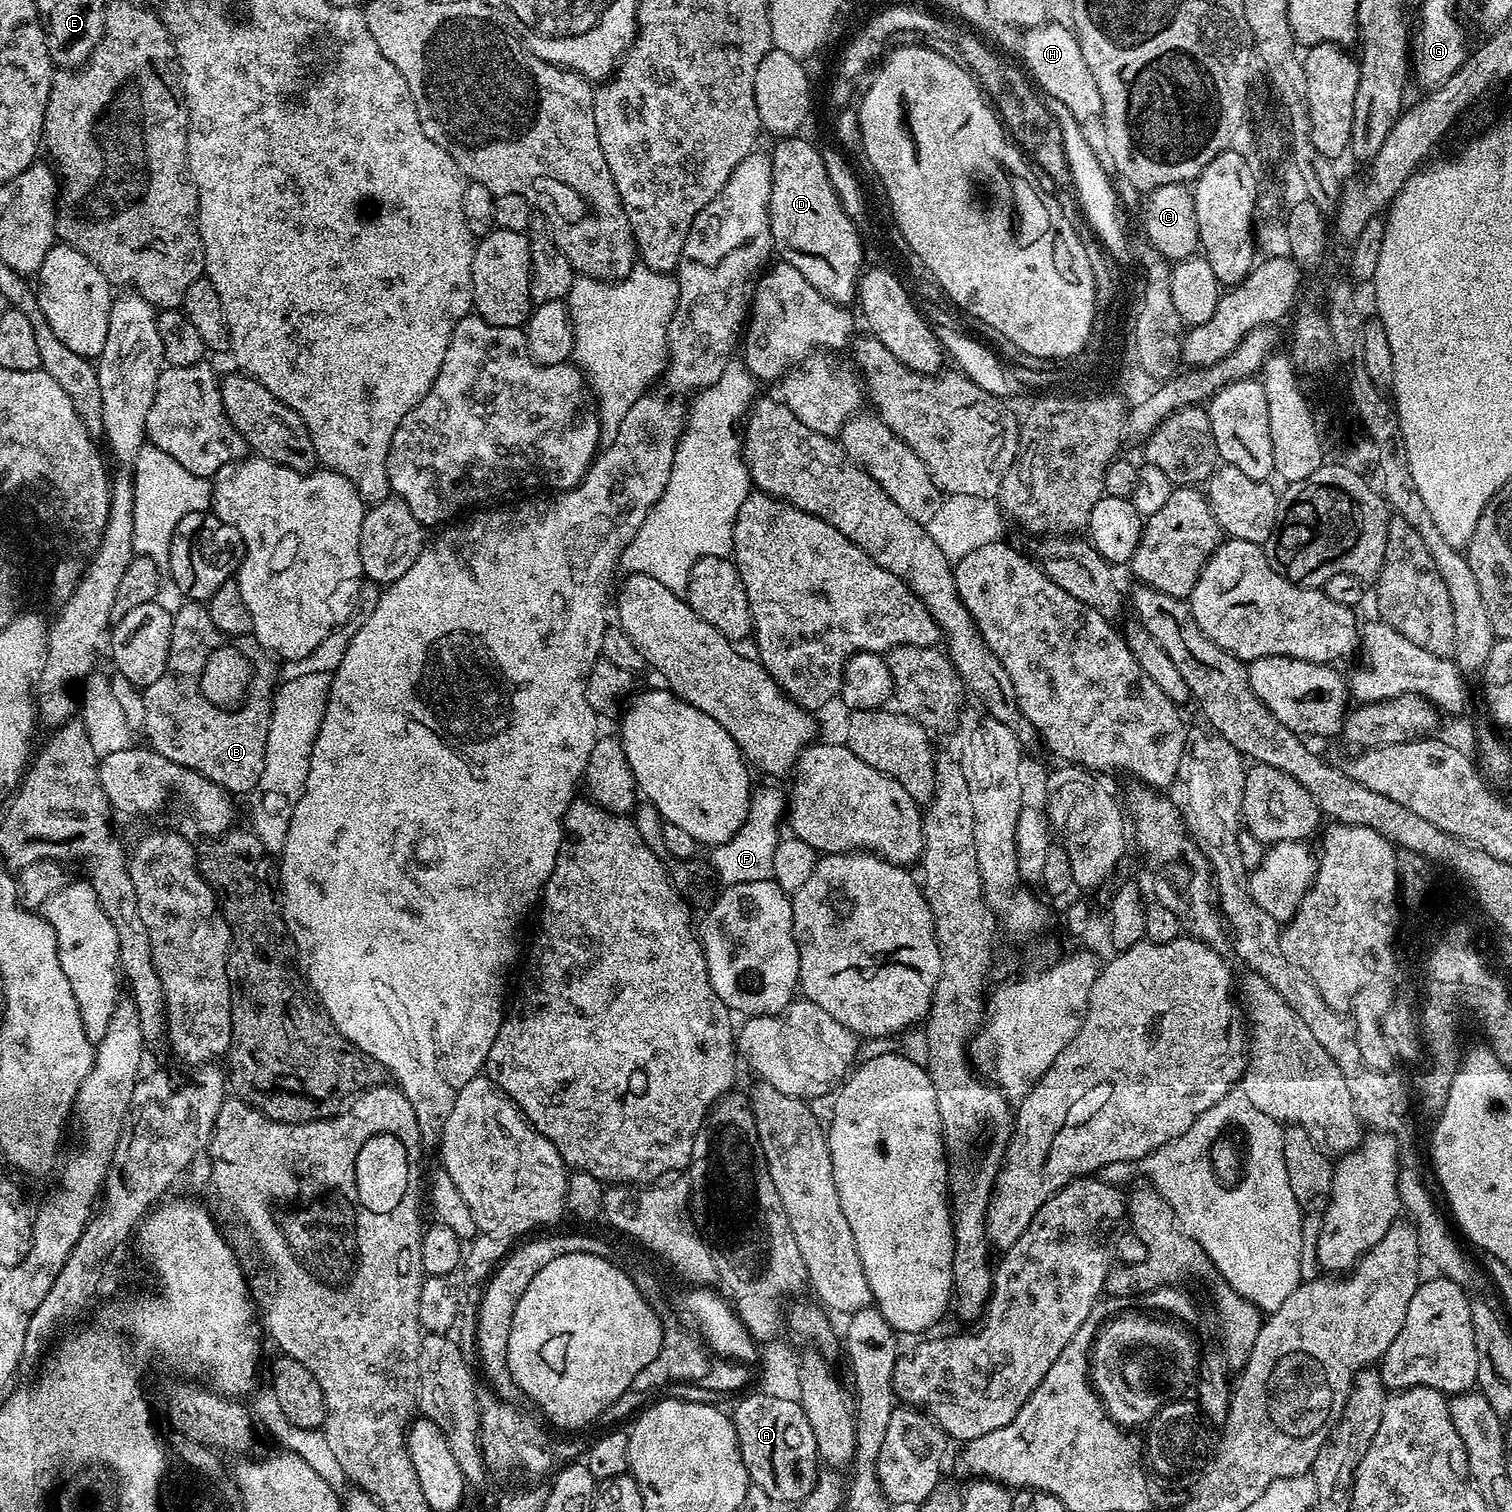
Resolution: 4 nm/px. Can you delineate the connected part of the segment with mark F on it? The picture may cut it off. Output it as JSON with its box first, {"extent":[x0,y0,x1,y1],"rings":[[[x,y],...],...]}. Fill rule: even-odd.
{"extent":[711,788,786,886],"rings":[[[760,788],[757,790],[755,789],[754,795],[751,797],[750,800],[750,807],[748,810],[748,820],[738,829],[738,831],[734,834],[734,838],[730,838],[726,841],[725,844],[717,844],[715,847],[711,849],[712,852],[712,868],[716,871],[716,876],[718,879],[721,880],[721,885],[724,886],[731,886],[734,884],[745,884],[746,882],[762,882],[763,880],[770,880],[773,879],[772,877],[772,867],[774,861],[774,852],[775,848],[778,846],[782,839],[782,832],[780,832],[780,824],[782,828],[782,821],[785,819],[786,816],[786,796],[785,793],[780,793],[776,788]]]}

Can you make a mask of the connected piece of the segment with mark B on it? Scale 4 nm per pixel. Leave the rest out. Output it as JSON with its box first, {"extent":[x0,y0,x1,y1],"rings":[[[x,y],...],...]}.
{"extent":[143,602,278,794],"rings":[[[184,602],[180,609],[172,612],[172,633],[170,634],[170,654],[166,658],[166,670],[162,670],[162,678],[149,688],[143,689],[145,700],[145,722],[143,735],[148,735],[147,747],[162,754],[170,762],[178,762],[178,766],[194,770],[210,782],[225,788],[230,794],[236,792],[251,793],[253,786],[262,778],[262,770],[266,762],[266,742],[272,717],[272,697],[278,684],[278,664],[259,644],[249,642],[243,645],[243,652],[252,661],[252,681],[250,682],[250,699],[242,709],[234,709],[230,714],[219,711],[206,700],[202,694],[201,665],[206,664],[210,650],[221,647],[222,637],[218,629],[210,622],[207,607],[200,602]]]}

